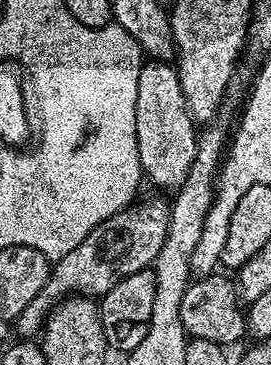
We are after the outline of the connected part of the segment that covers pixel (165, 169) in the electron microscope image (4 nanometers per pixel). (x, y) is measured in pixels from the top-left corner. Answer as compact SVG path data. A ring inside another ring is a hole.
M148 59L141 64L138 71L138 103L134 103L134 127L138 135L138 159L145 178L148 177L160 189L175 191L186 179L190 171L190 163L194 163L198 126L192 120L186 107L186 95L182 95L180 74L175 64L164 59Z

